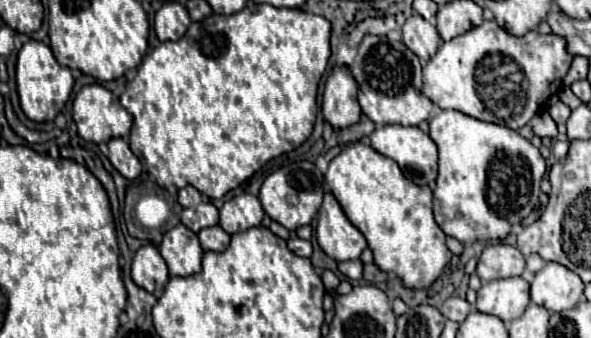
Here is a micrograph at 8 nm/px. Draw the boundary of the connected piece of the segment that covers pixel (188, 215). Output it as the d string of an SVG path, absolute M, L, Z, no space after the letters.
M200 202L198 206L184 208L180 214L180 220L192 232L200 232L202 228L218 224L218 210L212 202Z

